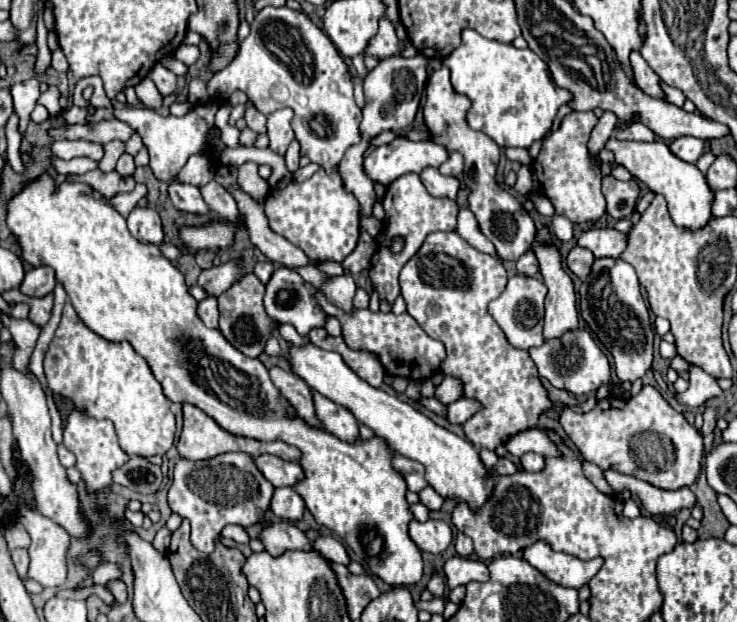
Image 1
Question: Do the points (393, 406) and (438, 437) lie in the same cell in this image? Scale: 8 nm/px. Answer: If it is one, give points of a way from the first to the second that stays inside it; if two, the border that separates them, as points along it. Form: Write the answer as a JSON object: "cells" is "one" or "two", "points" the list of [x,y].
{"cells":"one","points":[[417,419]]}

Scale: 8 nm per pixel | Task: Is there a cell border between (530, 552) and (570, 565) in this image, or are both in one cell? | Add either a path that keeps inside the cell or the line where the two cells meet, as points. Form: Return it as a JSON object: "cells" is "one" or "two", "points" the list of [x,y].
{"cells":"one","points":[[550,565]]}

